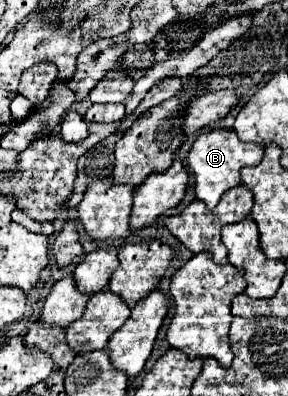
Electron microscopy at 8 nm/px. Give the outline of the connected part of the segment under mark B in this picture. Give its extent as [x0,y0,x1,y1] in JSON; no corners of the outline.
[187,130,263,208]

